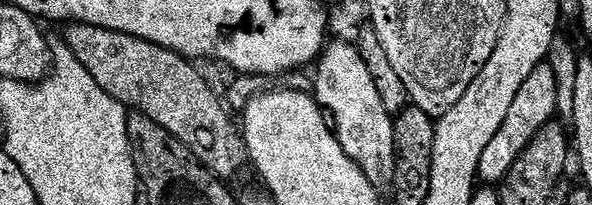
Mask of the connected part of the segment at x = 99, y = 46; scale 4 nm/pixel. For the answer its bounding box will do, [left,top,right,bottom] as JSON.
[63,23,249,182]

